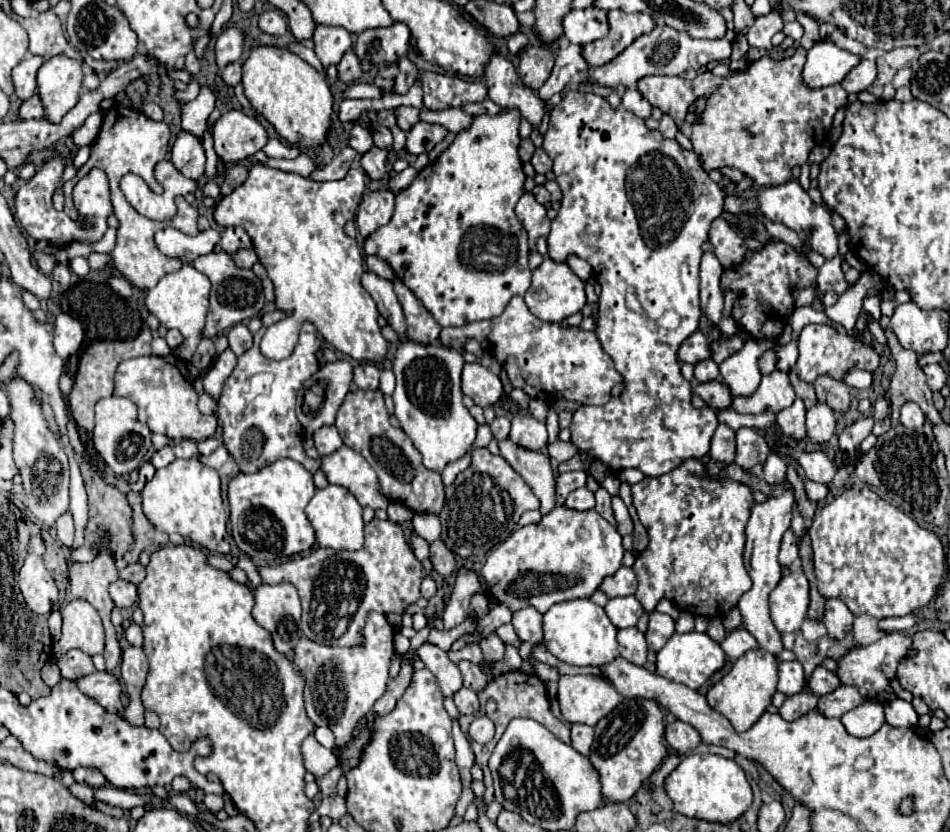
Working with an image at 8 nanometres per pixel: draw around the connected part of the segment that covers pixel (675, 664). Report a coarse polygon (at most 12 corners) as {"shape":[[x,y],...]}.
{"shape":[[687,632],[657,652],[655,672],[697,690],[723,664],[707,634]]}

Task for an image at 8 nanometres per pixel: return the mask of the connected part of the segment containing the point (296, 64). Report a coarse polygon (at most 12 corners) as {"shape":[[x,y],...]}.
{"shape":[[253,46],[241,84],[299,148],[325,142],[333,96],[297,54]]}

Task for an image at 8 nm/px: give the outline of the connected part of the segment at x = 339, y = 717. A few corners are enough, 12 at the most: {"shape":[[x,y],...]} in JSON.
{"shape":[[369,612],[359,646],[301,638],[305,710],[345,746],[385,694],[393,628]]}

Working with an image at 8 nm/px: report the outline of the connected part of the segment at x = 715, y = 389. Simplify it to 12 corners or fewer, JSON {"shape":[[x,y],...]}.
{"shape":[[719,380],[693,386],[709,408],[729,408],[733,396]]}

